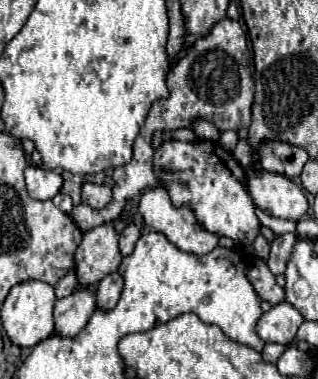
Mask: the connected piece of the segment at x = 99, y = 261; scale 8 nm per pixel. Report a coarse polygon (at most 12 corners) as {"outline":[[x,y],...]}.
{"outline":[[113,220],[83,234],[75,252],[81,286],[117,272],[123,260]]}

